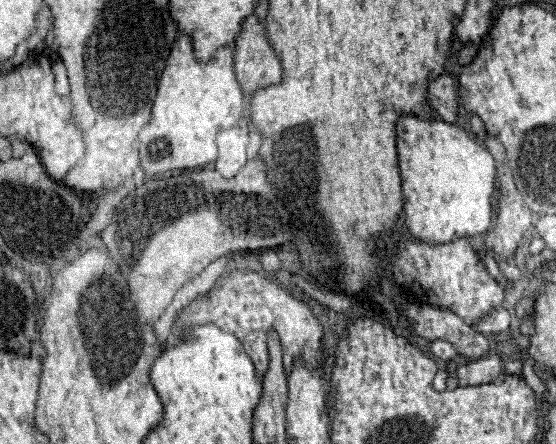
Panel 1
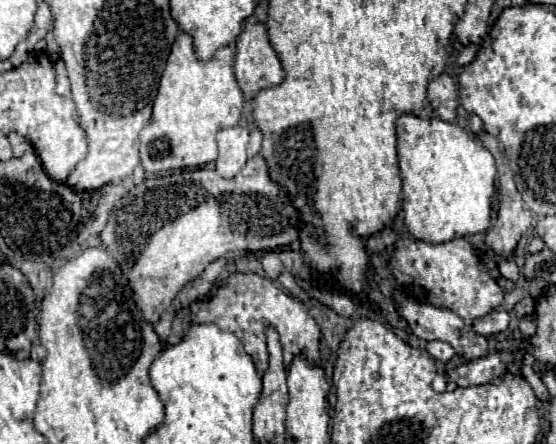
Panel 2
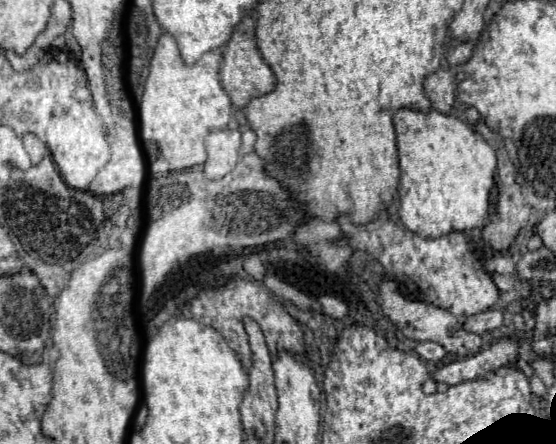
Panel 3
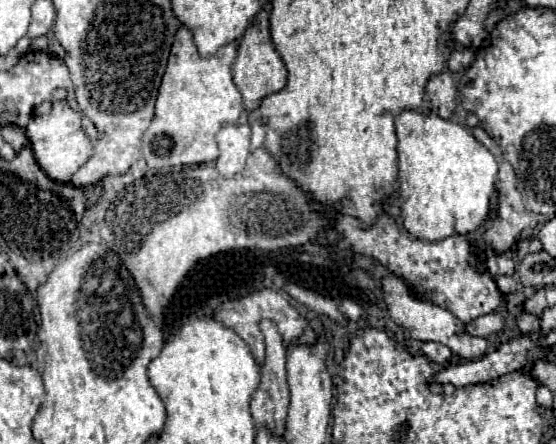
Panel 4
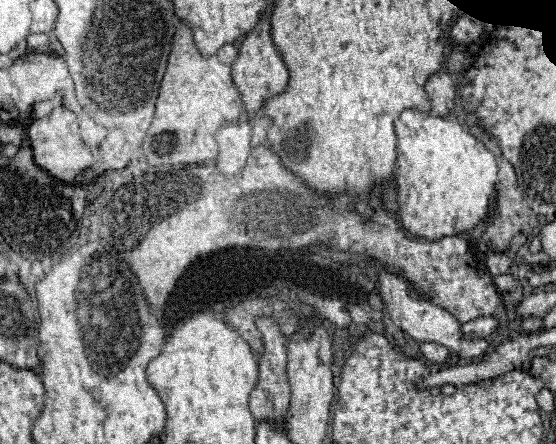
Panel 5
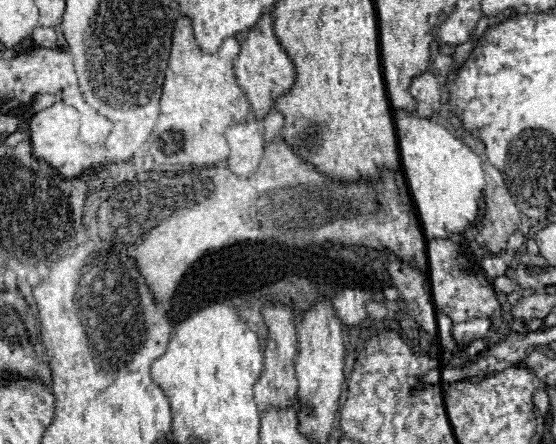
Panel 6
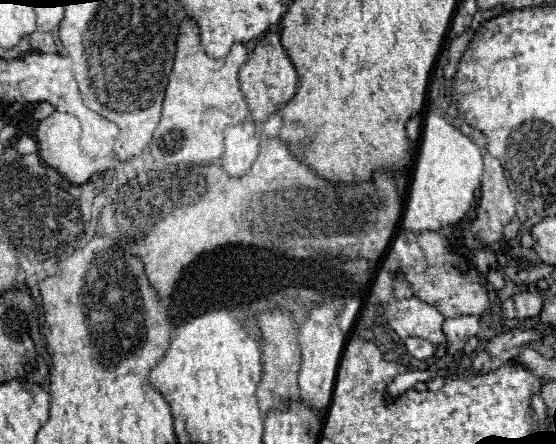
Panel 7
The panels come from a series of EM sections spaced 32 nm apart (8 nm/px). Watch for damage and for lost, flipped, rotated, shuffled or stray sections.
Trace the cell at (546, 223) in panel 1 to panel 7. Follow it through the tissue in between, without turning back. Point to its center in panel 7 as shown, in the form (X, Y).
(550, 238)

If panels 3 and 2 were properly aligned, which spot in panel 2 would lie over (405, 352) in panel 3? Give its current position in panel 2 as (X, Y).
(414, 350)

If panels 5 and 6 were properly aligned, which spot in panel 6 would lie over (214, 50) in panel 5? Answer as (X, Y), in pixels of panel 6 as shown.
(214, 46)

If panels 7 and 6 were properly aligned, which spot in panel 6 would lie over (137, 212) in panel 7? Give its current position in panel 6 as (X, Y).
(135, 210)

